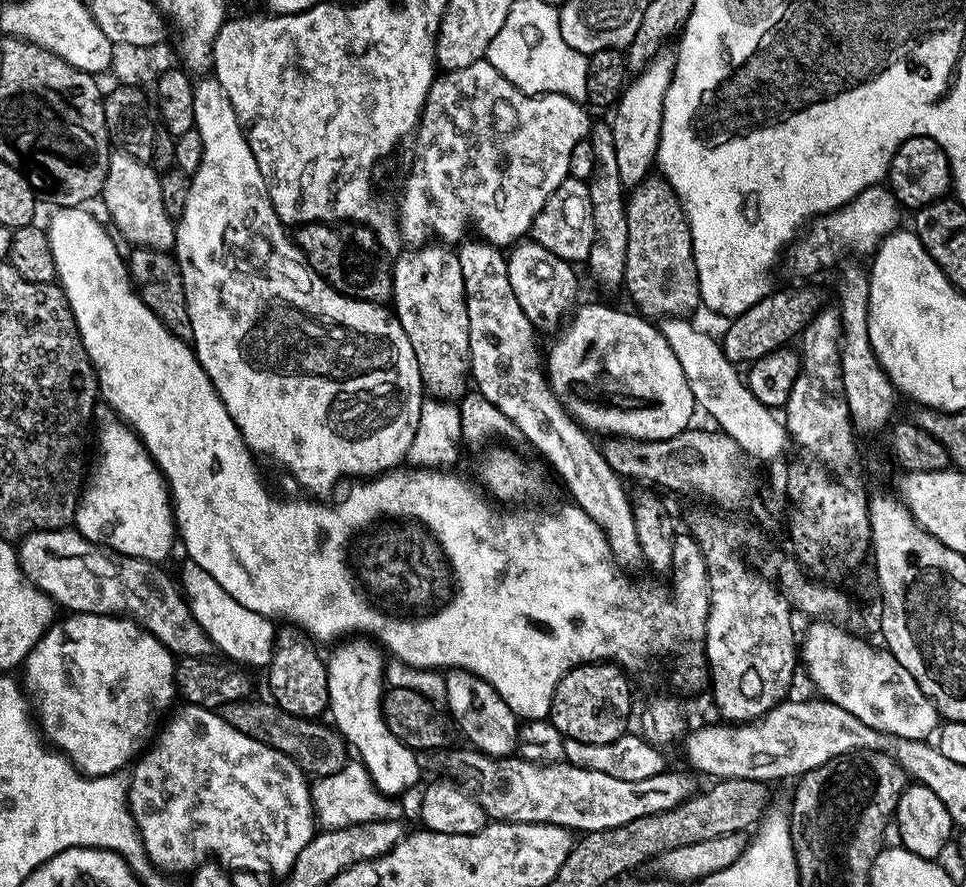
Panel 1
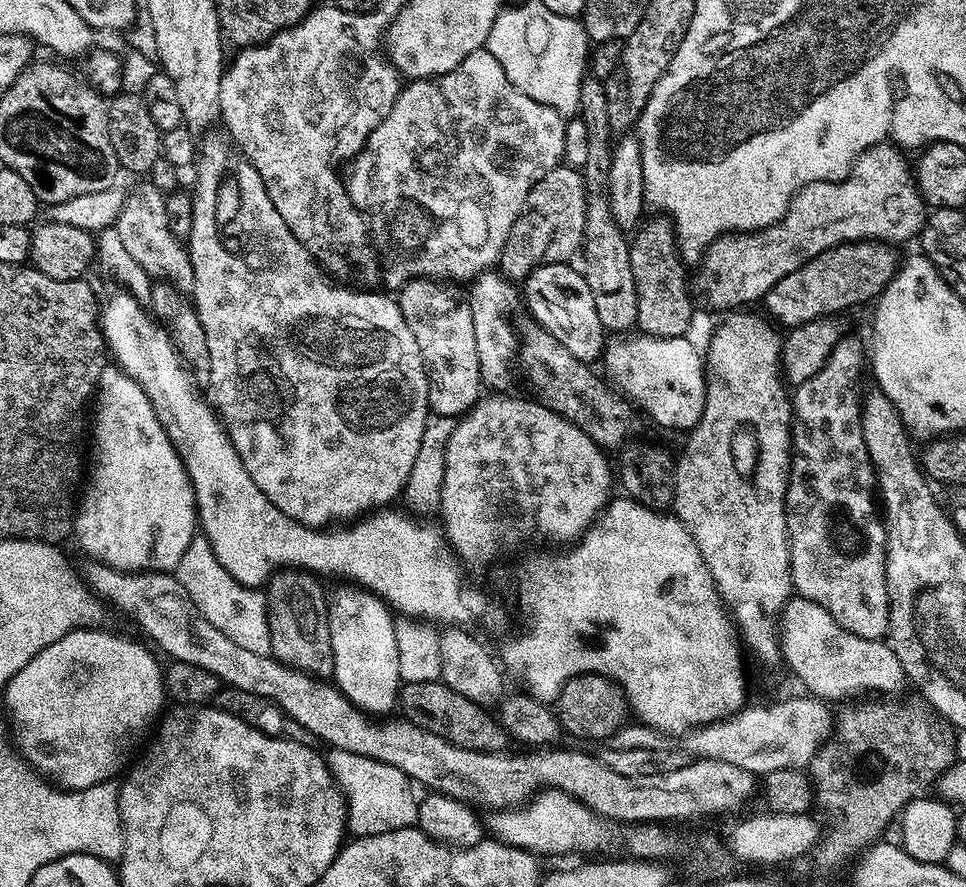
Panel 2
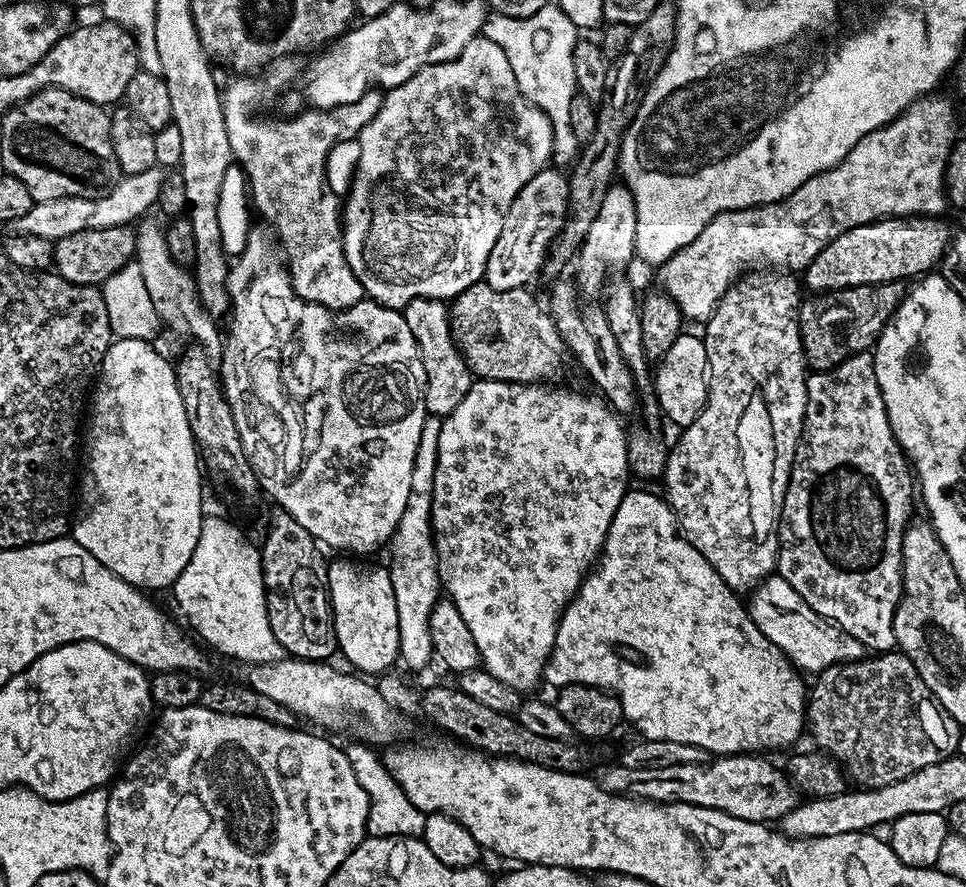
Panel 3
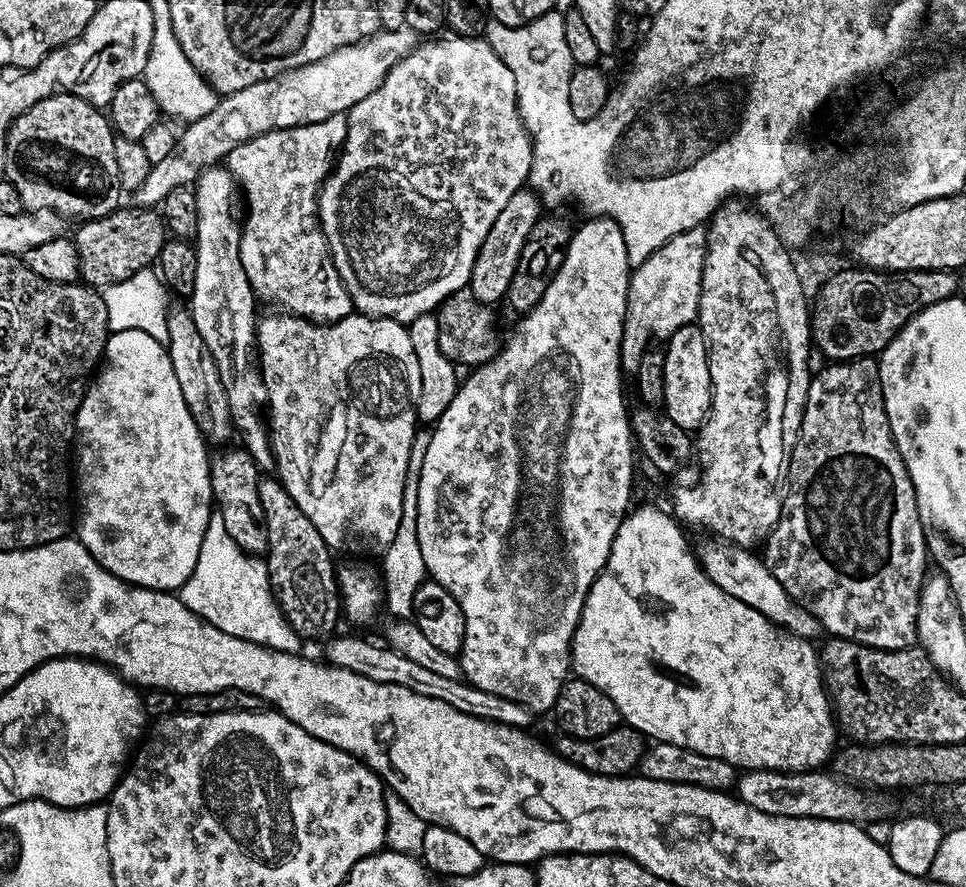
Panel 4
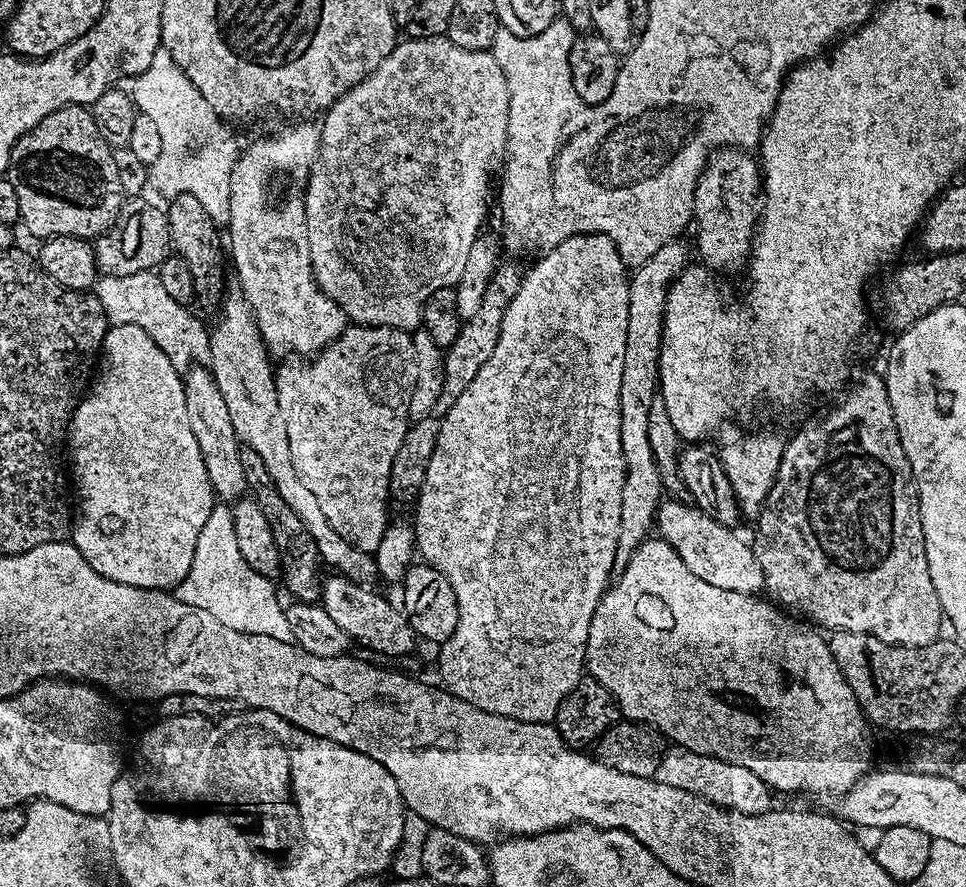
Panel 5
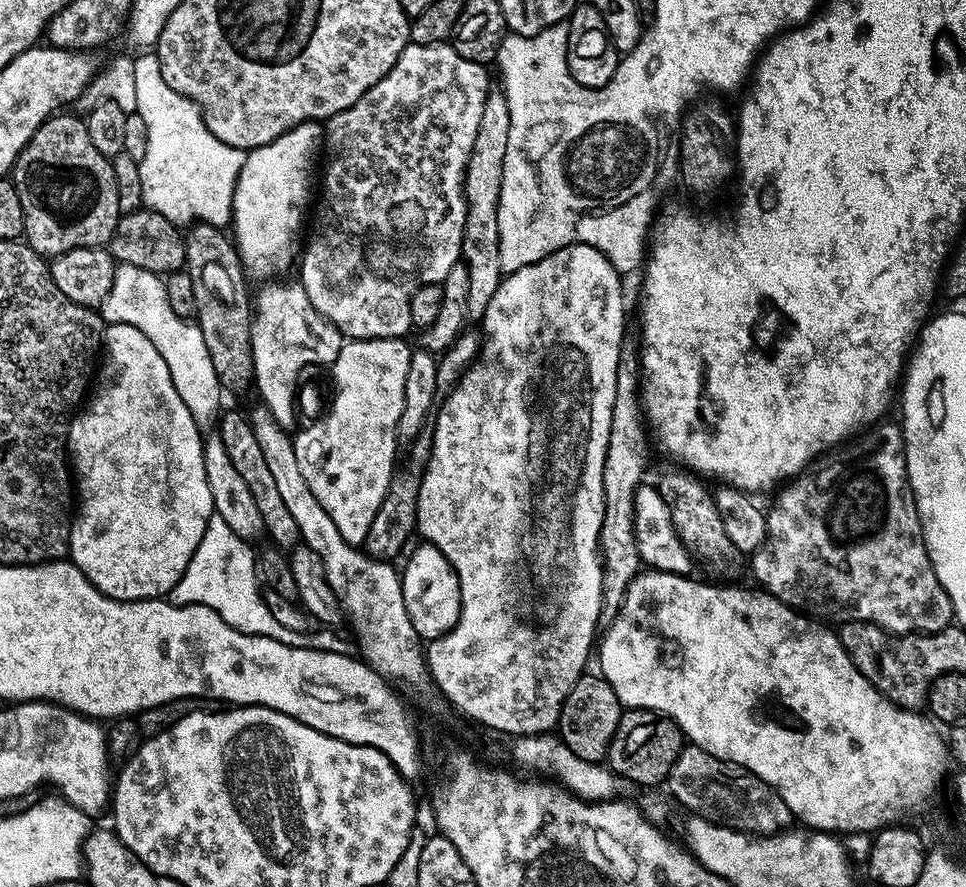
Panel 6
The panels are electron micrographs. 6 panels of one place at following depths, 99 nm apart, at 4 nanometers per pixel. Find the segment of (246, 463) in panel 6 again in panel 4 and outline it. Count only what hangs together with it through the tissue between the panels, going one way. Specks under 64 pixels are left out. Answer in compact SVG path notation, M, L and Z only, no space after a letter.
M261 475L257 484L258 499L266 514L269 531L266 563L272 595L284 611L288 625L301 638L331 637L337 631L336 619L339 621L342 616L340 589L336 583L337 569L334 564L332 568L333 553L322 534L318 534L314 522L310 522L310 518L306 518L306 514L298 510L294 498L290 498L290 494L275 475Z

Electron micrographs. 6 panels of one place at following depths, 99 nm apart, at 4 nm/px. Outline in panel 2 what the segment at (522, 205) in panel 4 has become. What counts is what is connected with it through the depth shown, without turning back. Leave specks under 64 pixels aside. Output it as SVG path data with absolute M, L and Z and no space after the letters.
M559 164L547 172L546 177L539 180L538 183L532 187L530 194L527 195L527 202L525 204L525 211L521 212L520 216L515 220L514 226L511 227L510 234L507 236L506 242L503 244L502 254L498 261L498 270L501 275L507 277L508 280L513 282L522 282L529 274L532 273L533 269L537 265L545 262L551 264L562 264L569 263L573 258L572 256L576 255L581 251L583 247L584 232L585 232L585 188L584 188L584 179L581 171L576 169L573 165L569 164Z

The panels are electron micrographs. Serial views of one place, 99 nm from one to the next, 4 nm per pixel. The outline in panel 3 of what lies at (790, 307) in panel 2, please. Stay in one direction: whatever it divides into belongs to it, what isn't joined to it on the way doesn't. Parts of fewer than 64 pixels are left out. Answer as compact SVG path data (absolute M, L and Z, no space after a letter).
M909 216L907 218L885 218L872 224L859 224L831 240L818 253L802 272L802 284L809 293L823 294L837 292L843 288L854 286L870 286L871 284L895 284L908 282L931 273L939 265L944 251L948 249L950 231L944 218L940 216Z

